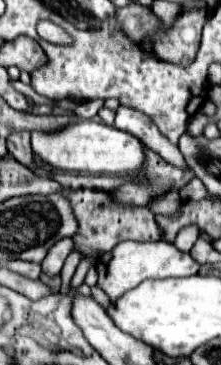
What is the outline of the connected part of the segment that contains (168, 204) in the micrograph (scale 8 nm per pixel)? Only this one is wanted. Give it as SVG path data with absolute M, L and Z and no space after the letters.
M169 190L157 198L153 198L153 202L149 204L149 210L153 214L175 214L181 206L181 198L177 190Z

